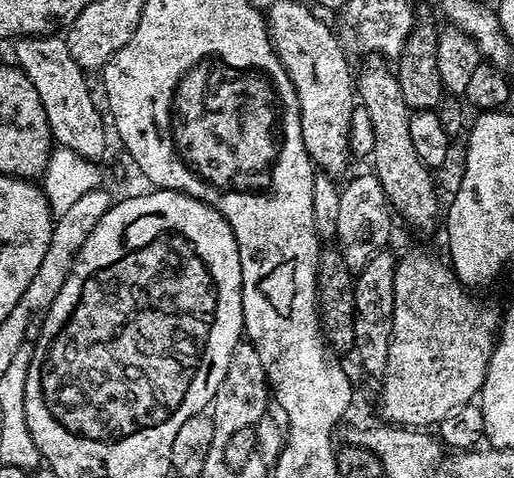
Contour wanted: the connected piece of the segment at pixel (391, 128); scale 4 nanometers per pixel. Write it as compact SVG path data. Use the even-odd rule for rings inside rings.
M391 67L368 68L354 84L358 93L358 104L370 114L373 126L374 146L370 155L374 173L385 198L391 205L391 211L401 216L412 228L420 232L428 232L436 224L436 215L441 215L442 204L436 201L436 184L432 181L433 173L418 158L414 150L413 139L410 138L410 120L412 112L402 99L402 90L396 81L396 73Z

